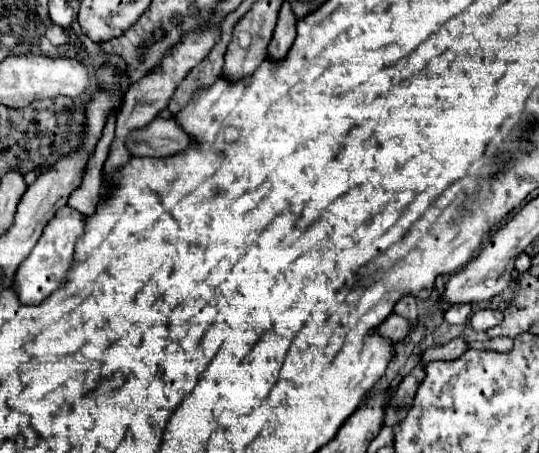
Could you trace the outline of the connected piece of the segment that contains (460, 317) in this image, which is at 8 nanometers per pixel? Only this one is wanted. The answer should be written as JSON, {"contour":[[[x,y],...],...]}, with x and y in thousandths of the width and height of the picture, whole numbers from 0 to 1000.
{"contour":[[[839,673],[824,687],[824,709],[835,717],[857,717],[872,700],[872,673]]]}

